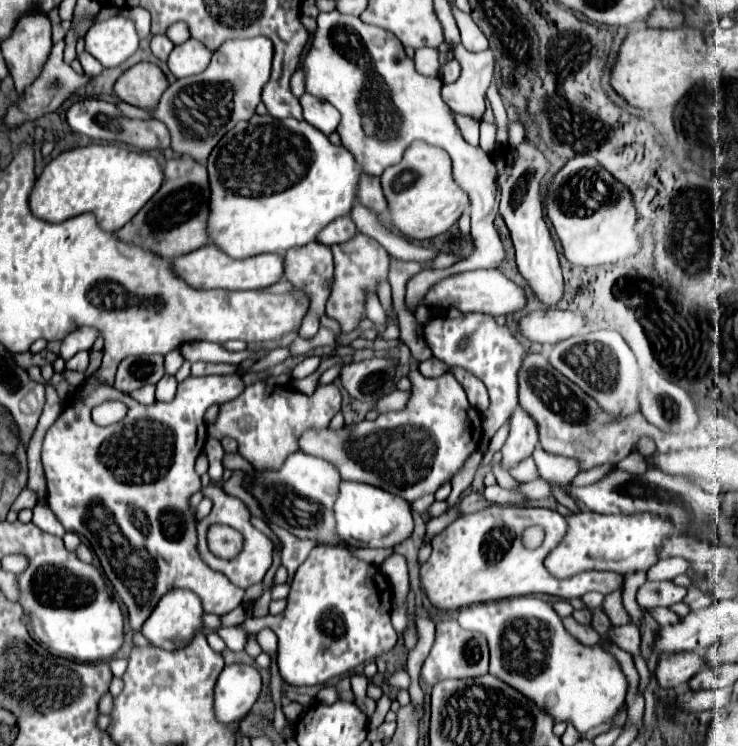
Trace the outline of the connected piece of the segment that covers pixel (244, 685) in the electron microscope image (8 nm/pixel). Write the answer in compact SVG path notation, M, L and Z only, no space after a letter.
M226 666L216 682L216 718L234 722L246 716L262 692L262 676L254 666Z

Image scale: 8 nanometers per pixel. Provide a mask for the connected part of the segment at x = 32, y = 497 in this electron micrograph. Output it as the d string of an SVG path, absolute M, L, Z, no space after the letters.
M24 488L24 490L20 492L20 496L16 498L12 510L18 512L18 510L22 510L22 508L34 508L34 506L36 506L36 500L38 500L38 494L36 494L34 490L30 490L30 488Z

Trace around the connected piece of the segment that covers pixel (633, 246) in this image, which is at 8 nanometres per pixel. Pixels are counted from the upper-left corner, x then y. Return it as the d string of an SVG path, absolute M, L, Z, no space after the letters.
M574 156L570 158L548 182L546 182L546 216L552 222L556 236L562 242L564 256L576 266L594 266L618 262L626 256L634 256L640 250L640 240L634 230L636 210L632 194L626 186L612 178L594 158Z

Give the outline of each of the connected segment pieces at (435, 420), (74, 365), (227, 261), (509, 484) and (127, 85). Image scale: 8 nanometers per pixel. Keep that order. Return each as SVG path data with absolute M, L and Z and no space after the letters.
M412 370L408 372L408 378L412 382L412 388L406 408L380 414L374 422L360 422L354 426L344 426L340 430L308 430L300 438L300 450L332 462L342 474L342 480L372 484L386 492L402 496L408 502L414 502L424 494L434 494L442 484L450 482L452 476L464 468L468 456L478 448L482 438L482 420L466 400L464 388L452 374L426 378L418 370Z
M78 352L78 354L66 362L65 368L76 372L86 372L88 362L90 362L88 352Z
M212 244L202 246L200 250L194 250L190 254L178 256L172 260L172 270L178 278L184 278L188 286L196 290L260 290L266 286L276 284L284 276L284 260L278 254L260 254L250 256L244 260L234 260L226 256L222 250L218 250Z
M494 464L492 472L494 472L494 476L496 476L496 480L498 480L498 484L500 484L502 488L516 488L516 486L518 486L518 480L514 480L514 478L512 478L508 472L504 472L498 464Z
M150 62L134 64L114 84L114 92L120 100L144 110L154 108L166 88L168 80L164 72Z

